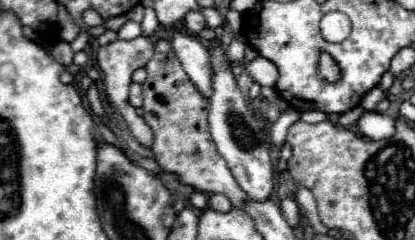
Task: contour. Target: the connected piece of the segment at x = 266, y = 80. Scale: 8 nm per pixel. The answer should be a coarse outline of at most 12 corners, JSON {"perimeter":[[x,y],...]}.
{"perimeter":[[262,55],[244,67],[262,87],[274,87],[278,67]]}

